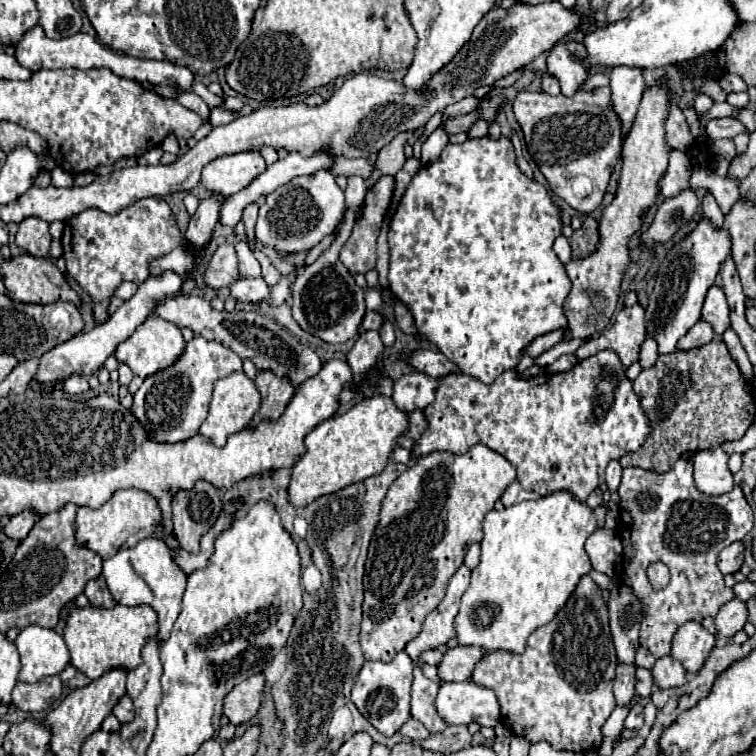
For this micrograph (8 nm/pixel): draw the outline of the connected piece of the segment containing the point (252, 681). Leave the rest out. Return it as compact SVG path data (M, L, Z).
M255 673L247 677L247 681L235 685L235 689L225 697L223 713L233 725L247 723L257 713L263 695L263 683L263 673Z

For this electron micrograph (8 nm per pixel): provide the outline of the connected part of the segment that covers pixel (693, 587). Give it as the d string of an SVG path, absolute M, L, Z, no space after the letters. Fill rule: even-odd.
M683 457L667 473L645 471L639 467L625 467L617 493L621 497L619 537L623 543L623 561L625 561L623 585L631 587L635 597L639 597L639 601L645 605L643 607L645 615L641 621L641 645L649 649L653 657L663 657L669 655L673 635L685 621L691 619L703 621L707 615L715 617L719 607L735 597L733 589L725 587L723 583L723 575L717 569L717 555L723 547L743 539L753 529L753 511L739 487L735 487L729 493L723 493L721 497L709 497L697 491L693 483L693 465ZM653 561L663 561L671 571L671 581L661 591L653 591L645 575L649 563Z

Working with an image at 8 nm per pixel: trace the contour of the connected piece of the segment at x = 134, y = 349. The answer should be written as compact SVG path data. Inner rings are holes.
M153 315L125 343L121 343L117 347L115 357L121 363L129 365L135 375L145 379L149 375L155 375L155 373L171 367L179 359L179 353L183 353L183 349L185 349L185 339L181 335L181 329L177 325L173 325L173 323L169 323L169 321Z

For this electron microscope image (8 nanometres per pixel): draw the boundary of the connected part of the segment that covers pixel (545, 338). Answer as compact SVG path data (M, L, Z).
M557 329L557 331L551 331L551 333L539 335L539 337L535 337L535 341L531 341L531 345L527 345L527 349L523 349L523 355L537 359L541 353L545 353L553 345L561 343L565 337L567 337L567 329Z

